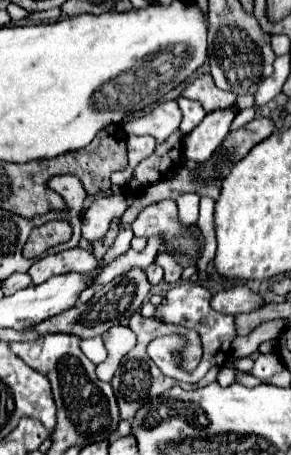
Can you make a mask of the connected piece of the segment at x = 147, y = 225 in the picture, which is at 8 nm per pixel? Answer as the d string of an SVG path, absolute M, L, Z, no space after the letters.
M164 199L148 205L132 223L132 231L138 237L152 237L162 233L166 249L170 253L178 253L186 259L198 259L200 253L200 235L196 225L186 227L178 219L176 201Z

